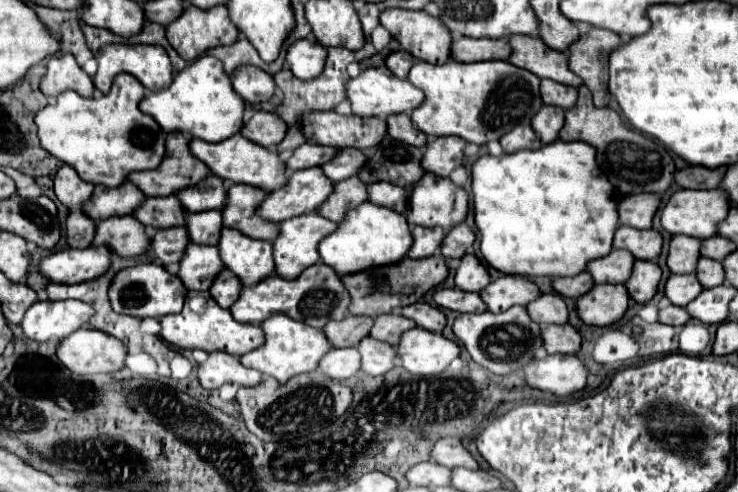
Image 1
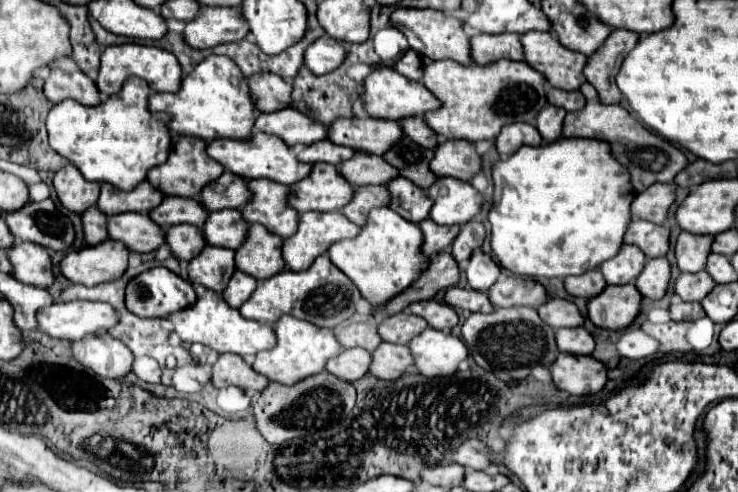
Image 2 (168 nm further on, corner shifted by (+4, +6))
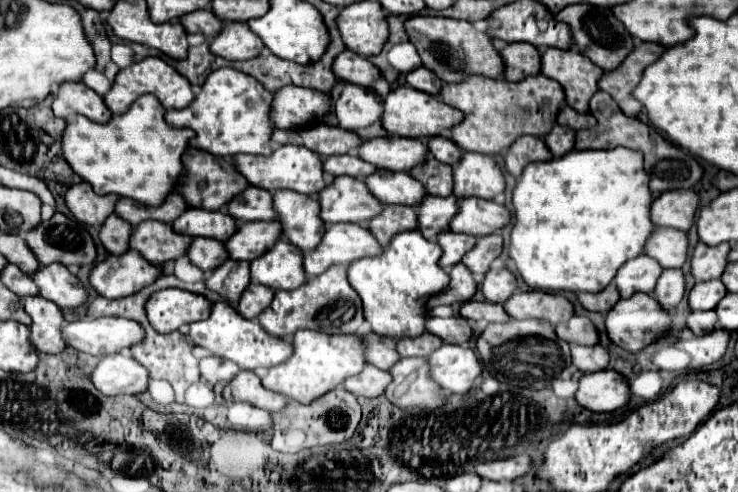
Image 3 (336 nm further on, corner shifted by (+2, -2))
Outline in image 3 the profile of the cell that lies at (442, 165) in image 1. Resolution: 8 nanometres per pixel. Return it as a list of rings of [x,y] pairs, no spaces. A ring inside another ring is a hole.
[[[462,153],[460,165],[454,169],[454,195],[458,199],[480,197],[492,201],[498,193],[504,193],[504,189],[504,175],[492,157]]]

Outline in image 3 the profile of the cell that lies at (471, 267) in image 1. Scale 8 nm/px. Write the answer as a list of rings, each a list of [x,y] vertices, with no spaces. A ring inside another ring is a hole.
[[[490,269],[484,277],[482,291],[490,303],[504,303],[518,289],[516,277],[508,269]]]

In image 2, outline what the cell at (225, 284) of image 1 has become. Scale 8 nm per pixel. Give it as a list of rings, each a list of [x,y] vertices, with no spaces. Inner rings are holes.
[[[234,271],[222,295],[230,307],[240,307],[252,295],[254,289],[256,289],[256,279],[252,279],[250,275],[244,275],[242,271]]]

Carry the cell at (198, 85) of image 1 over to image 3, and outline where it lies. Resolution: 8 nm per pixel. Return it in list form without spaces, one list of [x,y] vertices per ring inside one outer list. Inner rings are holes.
[[[222,67],[208,75],[200,93],[186,109],[166,111],[166,121],[174,127],[190,127],[196,131],[190,145],[218,157],[234,157],[240,153],[270,155],[270,131],[274,131],[270,123],[270,99],[274,99],[272,91],[266,91],[254,77],[232,67]]]

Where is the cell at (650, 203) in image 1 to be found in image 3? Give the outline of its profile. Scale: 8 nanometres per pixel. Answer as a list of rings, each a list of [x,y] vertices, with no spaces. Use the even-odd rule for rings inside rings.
[[[674,189],[664,191],[652,203],[652,223],[658,227],[674,227],[680,231],[688,231],[694,223],[694,215],[698,209],[700,197],[690,189]]]

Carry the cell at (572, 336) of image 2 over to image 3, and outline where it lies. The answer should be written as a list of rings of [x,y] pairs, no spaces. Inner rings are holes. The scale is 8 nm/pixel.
[[[572,345],[572,363],[582,373],[594,373],[594,371],[606,369],[608,367],[608,351],[602,345],[594,345],[594,347]]]

